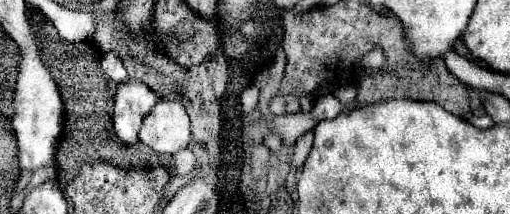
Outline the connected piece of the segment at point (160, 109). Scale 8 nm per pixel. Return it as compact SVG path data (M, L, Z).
M160 100L140 128L140 142L162 156L174 156L190 144L190 120L182 104Z

